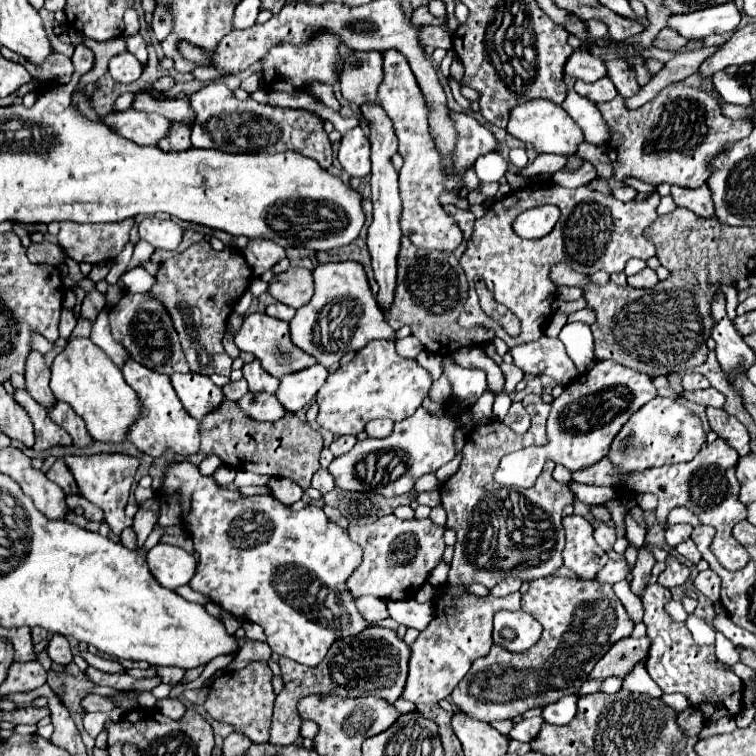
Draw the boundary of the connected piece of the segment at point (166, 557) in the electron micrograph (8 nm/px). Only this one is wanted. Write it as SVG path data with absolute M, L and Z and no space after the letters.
M163 542L147 552L147 562L155 580L159 580L161 586L171 590L189 584L197 566L193 554L189 554L179 546L171 546Z

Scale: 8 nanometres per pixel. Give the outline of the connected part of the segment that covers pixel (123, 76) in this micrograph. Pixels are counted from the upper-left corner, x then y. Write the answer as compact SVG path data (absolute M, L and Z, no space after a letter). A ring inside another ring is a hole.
M123 52L123 54L117 54L109 60L109 74L113 76L115 82L123 82L123 84L129 84L129 82L135 82L143 72L143 64L129 52Z

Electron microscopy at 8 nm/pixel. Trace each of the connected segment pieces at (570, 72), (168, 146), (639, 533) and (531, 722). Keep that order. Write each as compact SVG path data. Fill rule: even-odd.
M577 48L565 64L565 76L575 76L583 82L597 82L607 76L607 66L601 58L591 56L585 48Z
M171 122L171 134L167 134L167 138L163 138L163 142L159 142L159 148L165 152L181 152L191 148L191 128L183 126L181 122Z
M630 512L625 517L625 525L626 538L639 550L645 544L646 530L634 521Z
M529 718L529 720L519 720L513 724L509 738L511 740L519 740L519 742L531 742L535 738L535 734L539 734L543 720L541 718Z

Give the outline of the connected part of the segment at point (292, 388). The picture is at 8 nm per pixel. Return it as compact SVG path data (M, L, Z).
M319 364L295 374L287 374L287 378L283 378L279 384L277 398L289 412L297 412L307 402L313 400L313 396L319 392L327 376L329 376L329 370Z

